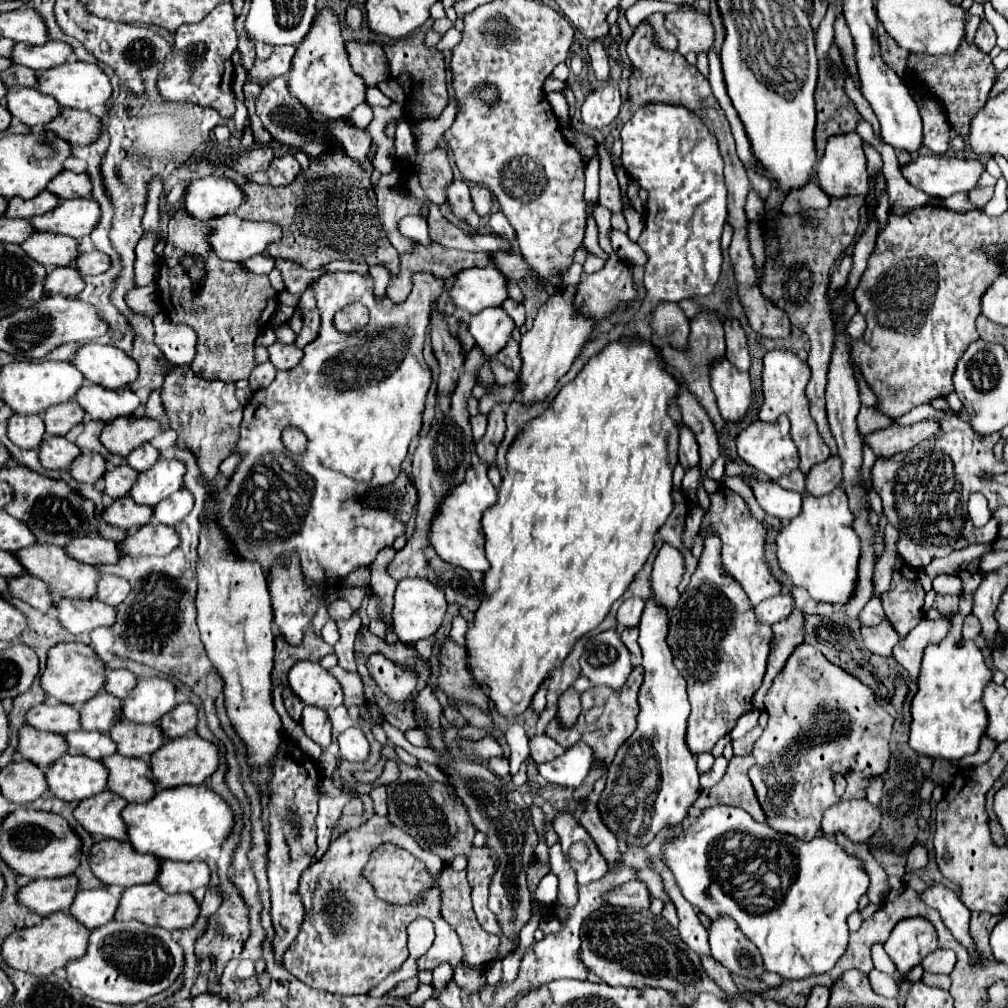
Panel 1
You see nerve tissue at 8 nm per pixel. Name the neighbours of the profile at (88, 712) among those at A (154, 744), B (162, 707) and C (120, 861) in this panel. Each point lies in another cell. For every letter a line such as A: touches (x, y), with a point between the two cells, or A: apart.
A: touches (114, 723)
B: touches (121, 708)
C: apart

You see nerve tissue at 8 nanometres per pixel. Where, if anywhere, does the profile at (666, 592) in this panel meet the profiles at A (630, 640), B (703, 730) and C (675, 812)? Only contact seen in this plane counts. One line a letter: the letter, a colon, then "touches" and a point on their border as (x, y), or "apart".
A: apart
B: touches (676, 603)
C: touches (659, 605)

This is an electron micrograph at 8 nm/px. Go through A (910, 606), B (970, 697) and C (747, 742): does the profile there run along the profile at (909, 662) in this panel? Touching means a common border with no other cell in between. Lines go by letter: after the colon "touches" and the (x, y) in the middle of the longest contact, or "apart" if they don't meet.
A: touches (912, 628)
B: touches (933, 643)
C: apart

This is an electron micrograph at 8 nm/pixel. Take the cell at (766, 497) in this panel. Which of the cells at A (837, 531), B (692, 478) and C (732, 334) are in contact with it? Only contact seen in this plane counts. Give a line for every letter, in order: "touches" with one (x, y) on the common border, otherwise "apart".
A: touches (799, 509)
B: apart
C: apart

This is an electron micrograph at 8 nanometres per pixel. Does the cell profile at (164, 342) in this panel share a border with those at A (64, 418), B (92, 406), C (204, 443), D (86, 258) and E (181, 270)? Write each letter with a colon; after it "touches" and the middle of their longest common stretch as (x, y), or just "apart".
A: apart
B: apart
C: touches (180, 365)
D: apart
E: touches (190, 327)

